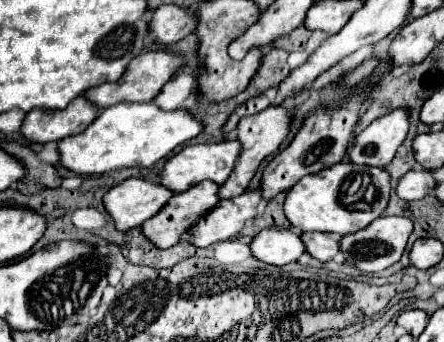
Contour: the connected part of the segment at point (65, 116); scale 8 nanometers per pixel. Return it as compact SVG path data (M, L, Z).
M79 95L61 111L29 111L23 121L21 133L33 143L61 141L69 135L85 131L99 115L99 107L89 103L85 95Z

